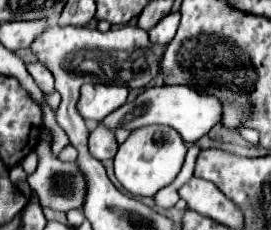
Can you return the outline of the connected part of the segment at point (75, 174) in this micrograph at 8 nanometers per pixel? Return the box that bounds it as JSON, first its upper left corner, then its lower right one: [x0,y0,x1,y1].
[28,141,86,213]

